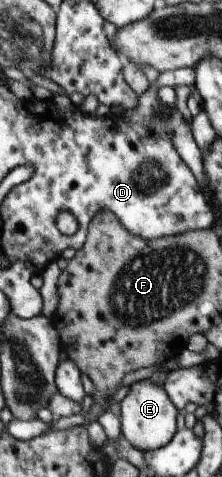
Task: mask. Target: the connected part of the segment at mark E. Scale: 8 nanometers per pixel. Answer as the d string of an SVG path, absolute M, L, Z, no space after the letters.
M150 380L131 383L126 395L118 403L116 413L119 416L123 438L131 446L141 450L161 448L172 439L176 431L174 418L177 409L164 388L161 385L155 385Z

